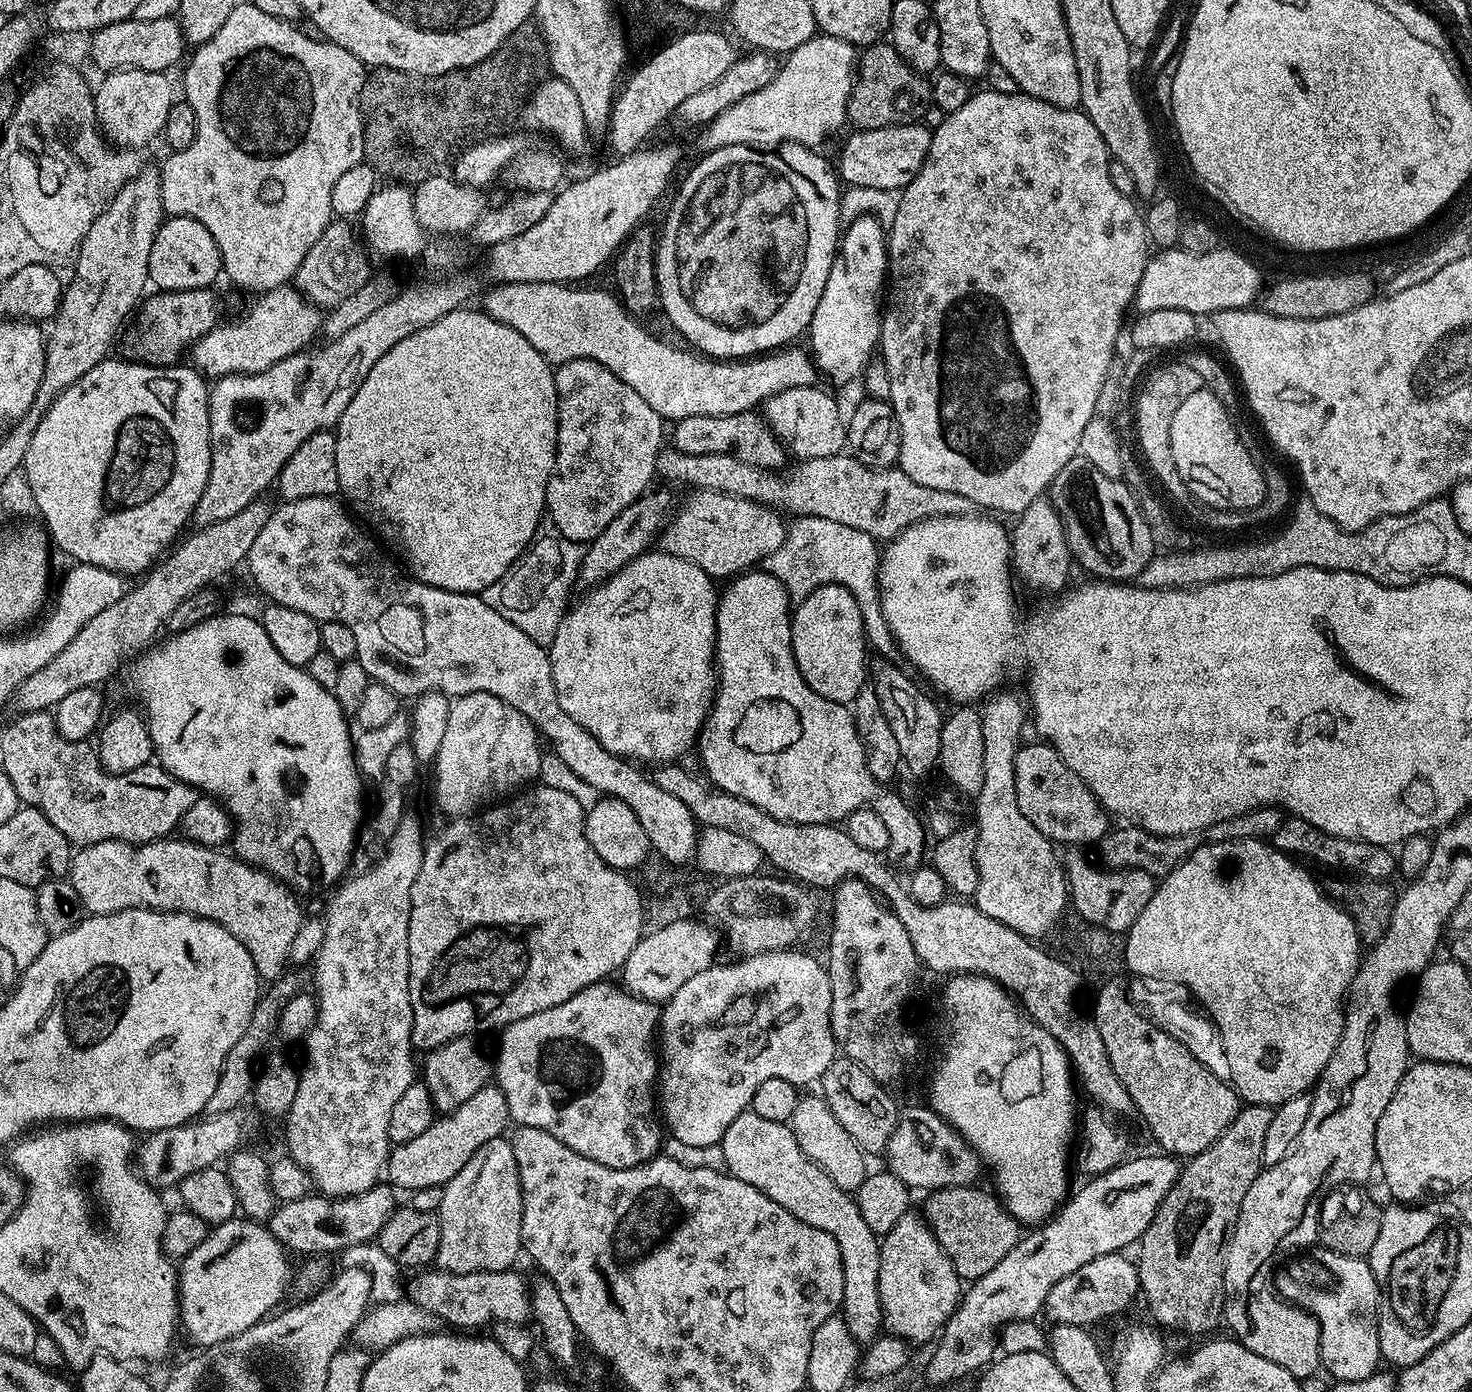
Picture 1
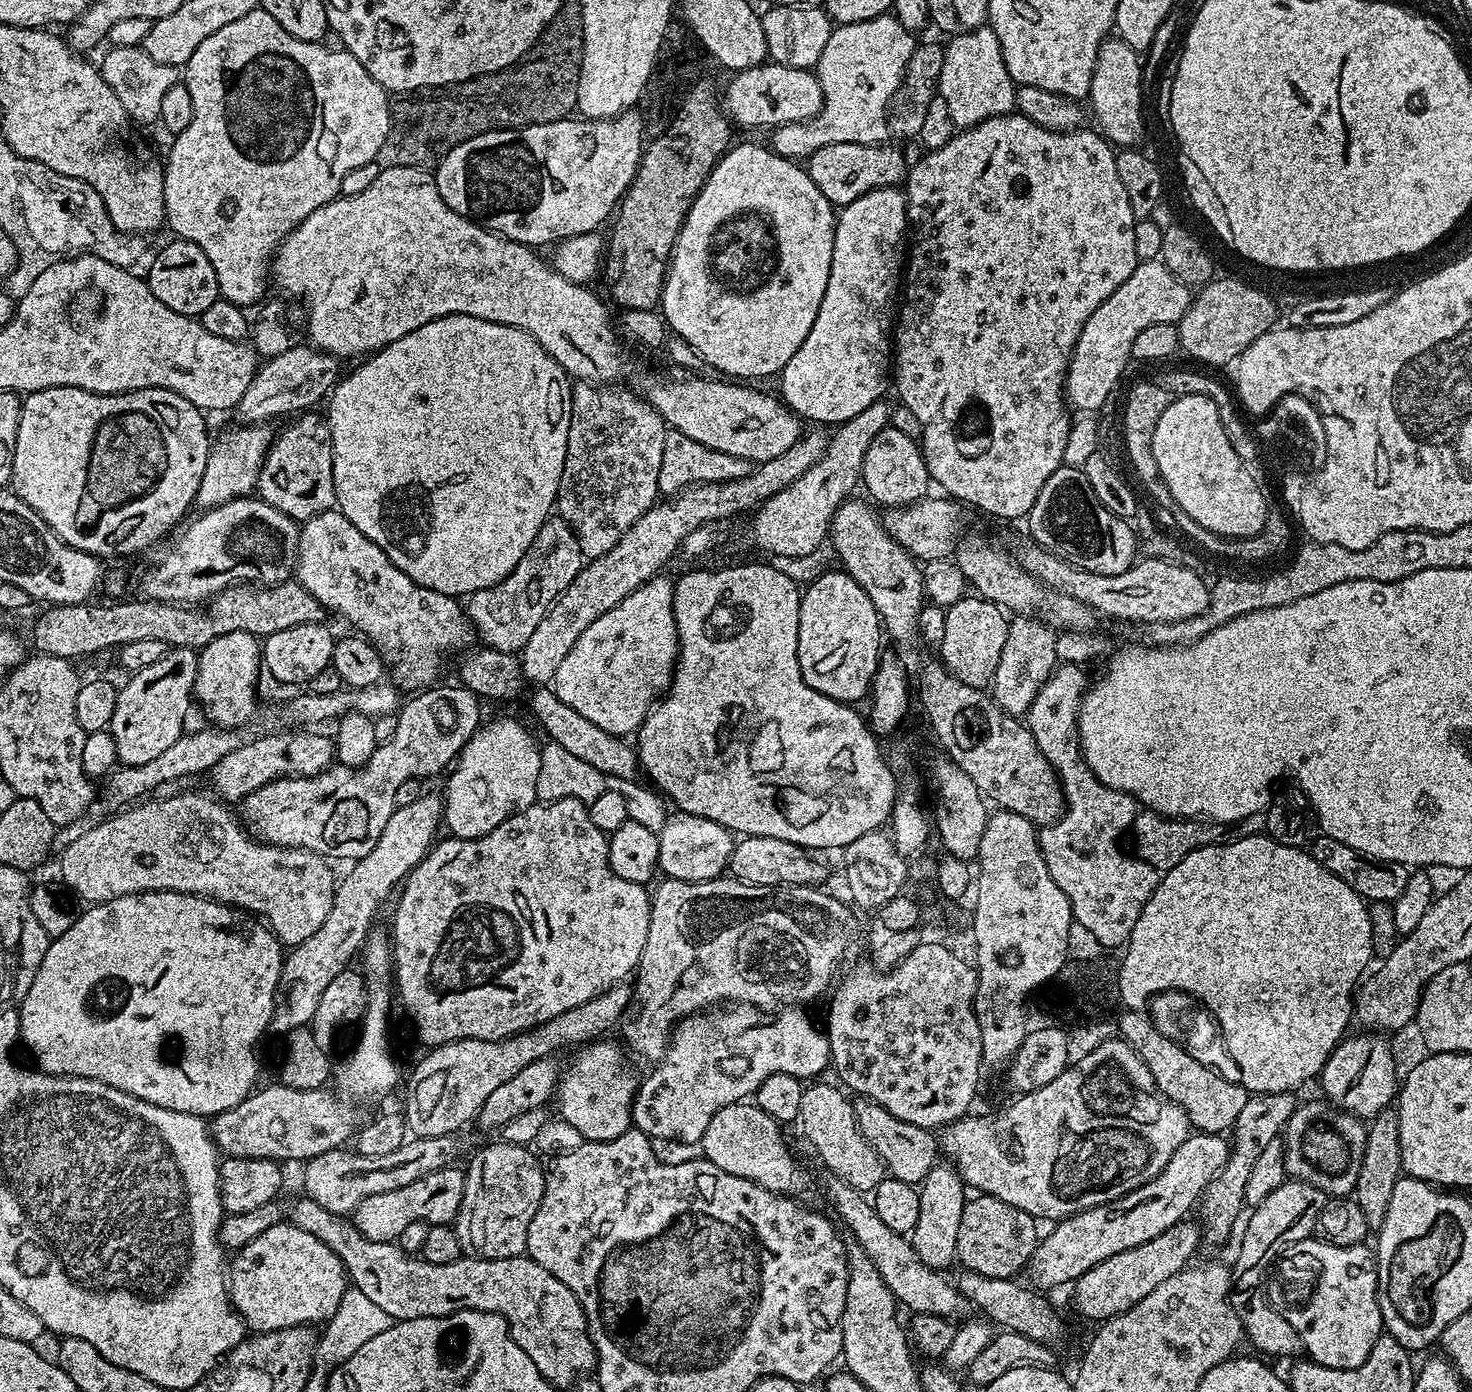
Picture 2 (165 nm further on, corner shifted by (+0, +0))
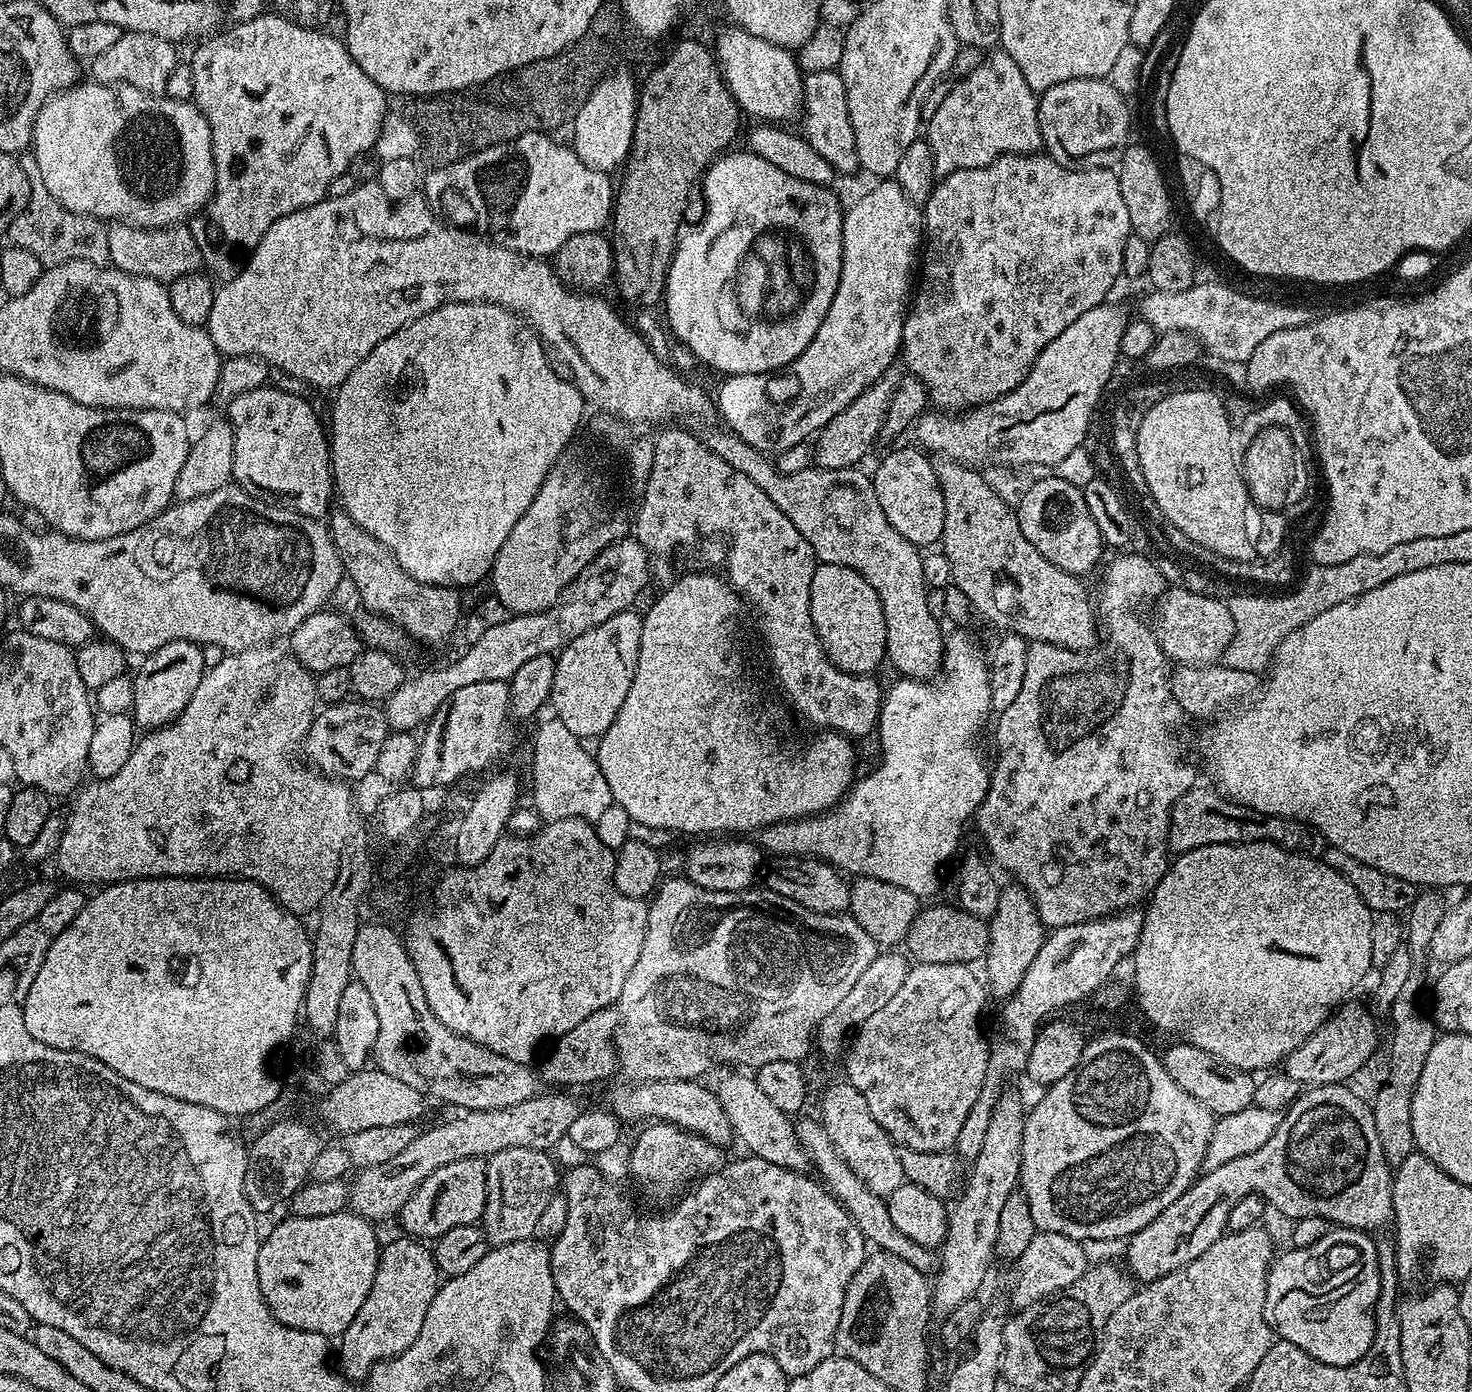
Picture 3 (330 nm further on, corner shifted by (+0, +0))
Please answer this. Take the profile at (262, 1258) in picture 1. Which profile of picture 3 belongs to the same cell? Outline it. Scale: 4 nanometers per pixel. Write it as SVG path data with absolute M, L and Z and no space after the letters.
M345 1210L338 1214L326 1214L326 1218L302 1218L301 1216L289 1215L288 1220L284 1220L281 1224L276 1224L272 1228L272 1233L265 1235L260 1241L260 1249L258 1250L258 1286L262 1290L262 1298L266 1298L266 1302L270 1306L270 1310L274 1314L274 1318L278 1318L278 1322L282 1322L291 1328L298 1330L306 1330L314 1334L322 1334L329 1338L340 1338L350 1322L354 1320L354 1316L358 1314L358 1310L365 1302L367 1294L370 1293L371 1283L374 1282L375 1270L379 1264L379 1256L382 1247L382 1240L376 1237L373 1221L367 1220L364 1216L359 1216L356 1212Z

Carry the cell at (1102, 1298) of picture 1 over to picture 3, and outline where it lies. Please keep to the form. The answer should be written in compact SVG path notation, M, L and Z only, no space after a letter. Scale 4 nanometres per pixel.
M1347 1083L1331 1084L1330 1086L1318 1086L1317 1088L1309 1088L1301 1091L1294 1103L1281 1115L1278 1130L1274 1130L1274 1135L1259 1150L1254 1150L1251 1154L1242 1154L1242 1158L1234 1158L1234 1162L1226 1162L1226 1166L1207 1169L1197 1179L1196 1183L1186 1190L1186 1194L1182 1194L1182 1198L1178 1198L1178 1202L1174 1202L1174 1206L1166 1206L1164 1213L1158 1218L1154 1218L1154 1222L1150 1222L1150 1226L1142 1226L1142 1230L1135 1232L1127 1241L1127 1271L1141 1285L1145 1285L1154 1282L1158 1278L1162 1278L1166 1274L1174 1274L1174 1270L1178 1270L1182 1266L1194 1262L1194 1258L1206 1254L1206 1250L1210 1250L1210 1246L1214 1246L1214 1242L1225 1235L1228 1227L1228 1219L1230 1218L1230 1210L1234 1210L1234 1206L1238 1206L1238 1202L1242 1202L1242 1198L1246 1198L1247 1196L1260 1196L1264 1199L1265 1205L1272 1207L1273 1204L1282 1215L1289 1216L1289 1221L1292 1222L1301 1220L1302 1218L1326 1218L1333 1225L1341 1228L1357 1228L1358 1231L1369 1234L1375 1233L1377 1230L1387 1229L1384 1227L1387 1224L1389 1227L1394 1220L1392 1215L1392 1178L1394 1172L1389 1165L1386 1154L1383 1153L1382 1143L1378 1142L1377 1131L1374 1128L1374 1114L1372 1113L1369 1101L1367 1099L1364 1101L1358 1093L1351 1092L1348 1087L1349 1085Z

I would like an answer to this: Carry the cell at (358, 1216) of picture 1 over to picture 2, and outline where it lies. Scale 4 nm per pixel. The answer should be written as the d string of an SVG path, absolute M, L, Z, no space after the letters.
M445 1166L430 1174L422 1174L422 1178L407 1186L398 1186L398 1190L370 1194L370 1198L362 1198L360 1205L350 1213L350 1219L363 1236L370 1238L370 1242L396 1242L402 1230L412 1222L451 1225L462 1206L464 1173L463 1167Z

